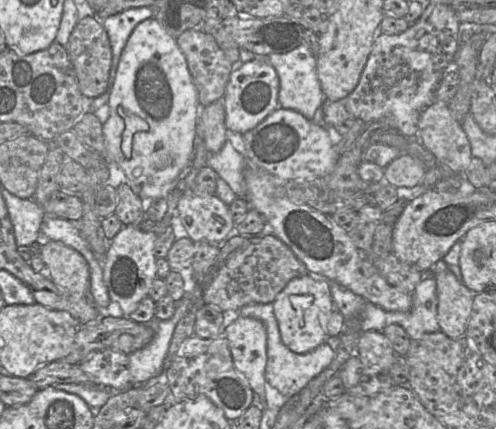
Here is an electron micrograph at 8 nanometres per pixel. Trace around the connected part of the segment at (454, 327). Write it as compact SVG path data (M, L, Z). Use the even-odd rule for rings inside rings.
M446 267L435 276L437 319L441 331L449 338L465 336L474 293Z

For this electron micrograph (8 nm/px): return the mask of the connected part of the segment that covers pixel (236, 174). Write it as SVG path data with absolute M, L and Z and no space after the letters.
M229 140L219 152L209 155L207 165L227 182L237 197L245 197L246 160Z

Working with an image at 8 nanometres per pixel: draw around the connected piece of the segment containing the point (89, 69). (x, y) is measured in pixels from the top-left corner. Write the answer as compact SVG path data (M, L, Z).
M96 15L79 19L71 33L66 49L81 93L87 98L96 98L104 94L109 87L112 48L103 21Z

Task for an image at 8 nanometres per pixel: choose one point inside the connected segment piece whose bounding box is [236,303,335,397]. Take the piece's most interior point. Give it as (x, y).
(288, 372)

